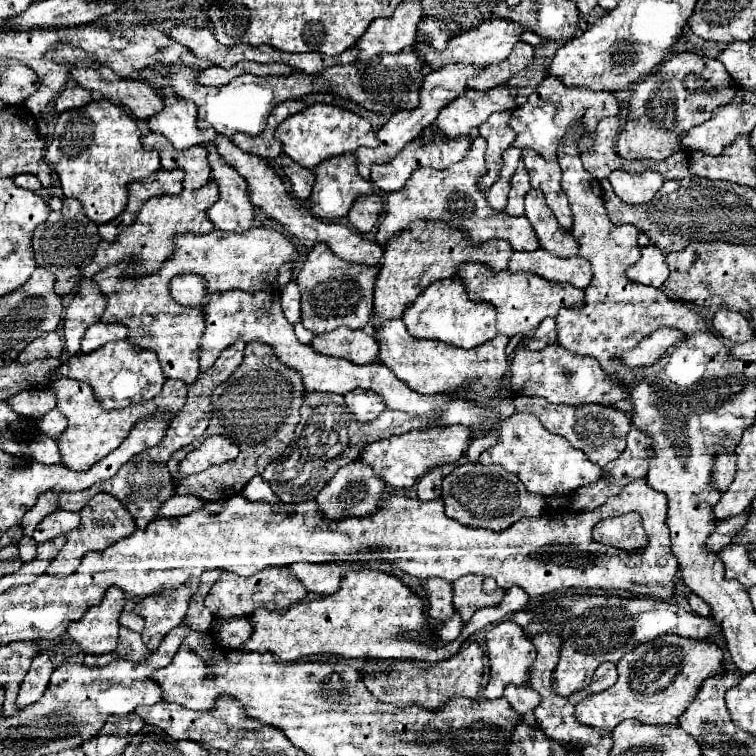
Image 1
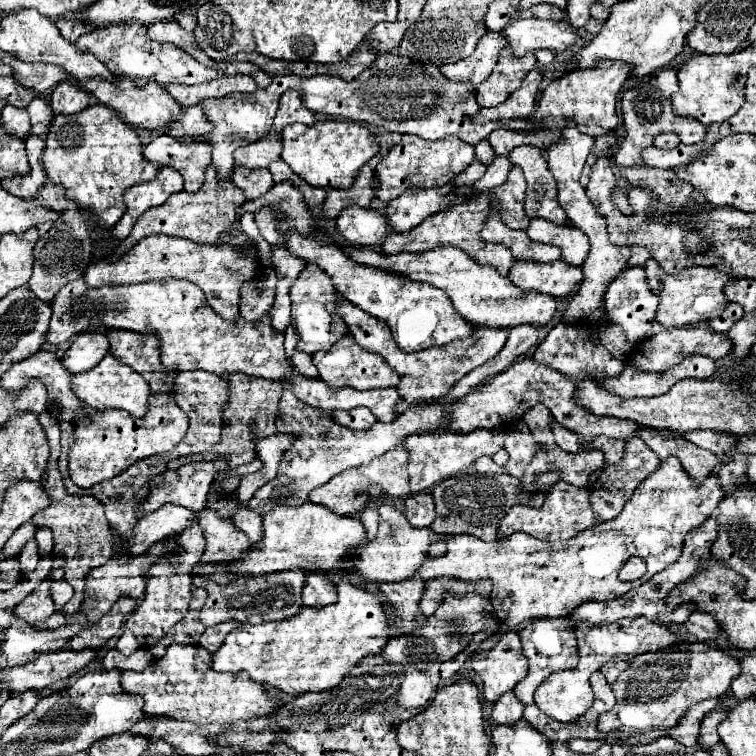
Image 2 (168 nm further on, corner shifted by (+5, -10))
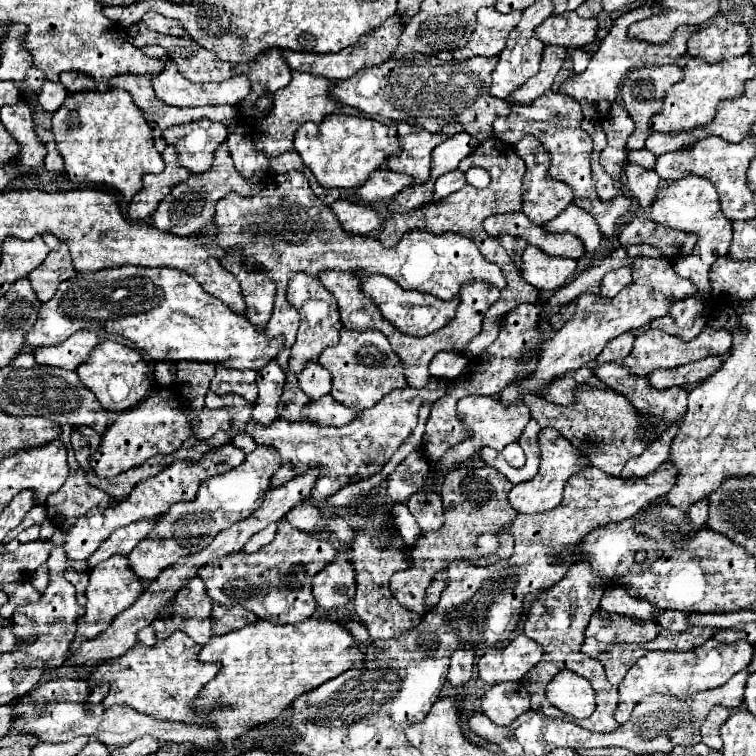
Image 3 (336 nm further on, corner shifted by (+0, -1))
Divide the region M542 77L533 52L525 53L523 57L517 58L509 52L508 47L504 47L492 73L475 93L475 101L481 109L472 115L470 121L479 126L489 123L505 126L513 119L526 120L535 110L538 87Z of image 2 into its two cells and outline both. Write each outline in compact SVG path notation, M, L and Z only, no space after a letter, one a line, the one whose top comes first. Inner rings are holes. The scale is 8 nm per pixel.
M504 47L492 73L475 93L477 106L489 108L504 102L520 87L524 76L537 67L537 59L533 52L517 58L509 52L508 47Z
M538 67L532 69L524 76L520 87L508 96L504 102L495 107L479 109L472 115L470 121L479 126L489 123L505 126L513 119L526 120L535 110L538 87L541 84L542 77L543 75Z

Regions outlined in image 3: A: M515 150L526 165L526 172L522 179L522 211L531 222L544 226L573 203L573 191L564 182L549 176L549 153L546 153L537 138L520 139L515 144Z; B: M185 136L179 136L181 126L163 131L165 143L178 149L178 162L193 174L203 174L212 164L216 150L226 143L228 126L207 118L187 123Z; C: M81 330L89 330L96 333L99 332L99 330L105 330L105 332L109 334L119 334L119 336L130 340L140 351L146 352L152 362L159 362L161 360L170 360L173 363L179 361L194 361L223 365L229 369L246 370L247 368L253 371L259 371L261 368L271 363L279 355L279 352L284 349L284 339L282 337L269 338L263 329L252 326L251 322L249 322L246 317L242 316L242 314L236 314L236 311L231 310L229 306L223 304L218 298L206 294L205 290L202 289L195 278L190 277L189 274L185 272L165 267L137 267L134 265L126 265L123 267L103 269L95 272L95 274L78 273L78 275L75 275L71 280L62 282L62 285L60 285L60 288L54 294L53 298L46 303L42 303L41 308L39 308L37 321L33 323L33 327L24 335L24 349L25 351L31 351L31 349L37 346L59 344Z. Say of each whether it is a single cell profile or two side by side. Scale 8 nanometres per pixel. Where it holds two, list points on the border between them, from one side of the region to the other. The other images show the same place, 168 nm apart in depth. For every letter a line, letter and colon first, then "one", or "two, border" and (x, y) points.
A: one
B: one
C: one

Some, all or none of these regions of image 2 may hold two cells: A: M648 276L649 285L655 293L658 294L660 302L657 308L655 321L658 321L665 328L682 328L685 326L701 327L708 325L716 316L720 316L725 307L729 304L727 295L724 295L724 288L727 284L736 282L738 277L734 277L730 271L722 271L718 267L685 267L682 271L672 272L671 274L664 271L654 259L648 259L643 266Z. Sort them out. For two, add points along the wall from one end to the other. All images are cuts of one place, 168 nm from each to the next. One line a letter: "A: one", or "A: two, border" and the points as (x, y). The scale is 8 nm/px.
A: one

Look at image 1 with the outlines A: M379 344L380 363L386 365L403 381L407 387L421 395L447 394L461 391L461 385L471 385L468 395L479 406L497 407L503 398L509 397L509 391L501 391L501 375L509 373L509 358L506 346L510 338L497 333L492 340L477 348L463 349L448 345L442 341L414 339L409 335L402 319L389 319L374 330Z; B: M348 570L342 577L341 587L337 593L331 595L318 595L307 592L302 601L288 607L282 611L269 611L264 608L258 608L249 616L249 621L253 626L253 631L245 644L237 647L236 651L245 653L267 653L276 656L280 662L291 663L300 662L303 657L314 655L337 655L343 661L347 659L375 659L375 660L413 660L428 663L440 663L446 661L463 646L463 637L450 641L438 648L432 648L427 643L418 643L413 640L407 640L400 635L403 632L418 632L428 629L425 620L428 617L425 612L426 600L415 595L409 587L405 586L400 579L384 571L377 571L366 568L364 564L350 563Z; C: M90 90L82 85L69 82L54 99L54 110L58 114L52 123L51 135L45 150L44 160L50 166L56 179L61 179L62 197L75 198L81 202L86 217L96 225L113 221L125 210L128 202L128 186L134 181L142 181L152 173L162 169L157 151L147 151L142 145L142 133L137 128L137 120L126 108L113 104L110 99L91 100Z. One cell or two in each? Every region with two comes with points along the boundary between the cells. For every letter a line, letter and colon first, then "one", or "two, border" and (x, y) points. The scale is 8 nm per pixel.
A: one
B: one
C: two, border (92, 100), (83, 106), (67, 109), (58, 114)

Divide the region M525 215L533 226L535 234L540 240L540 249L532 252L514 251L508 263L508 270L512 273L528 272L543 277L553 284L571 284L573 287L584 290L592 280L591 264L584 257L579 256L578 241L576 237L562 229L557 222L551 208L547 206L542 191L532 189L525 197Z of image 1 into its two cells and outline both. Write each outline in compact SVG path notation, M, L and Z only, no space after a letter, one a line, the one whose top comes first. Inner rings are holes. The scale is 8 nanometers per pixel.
M532 189L524 200L524 217L533 226L541 248L557 257L578 255L580 246L576 237L560 227L553 211L547 206L542 191Z
M540 248L532 252L514 251L508 263L512 273L528 272L553 284L571 284L584 290L592 280L591 264L584 257L557 257Z

